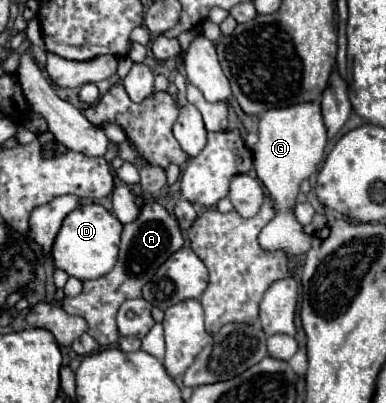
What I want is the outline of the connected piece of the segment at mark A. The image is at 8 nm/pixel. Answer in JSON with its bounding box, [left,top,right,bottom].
[63,203,185,351]

